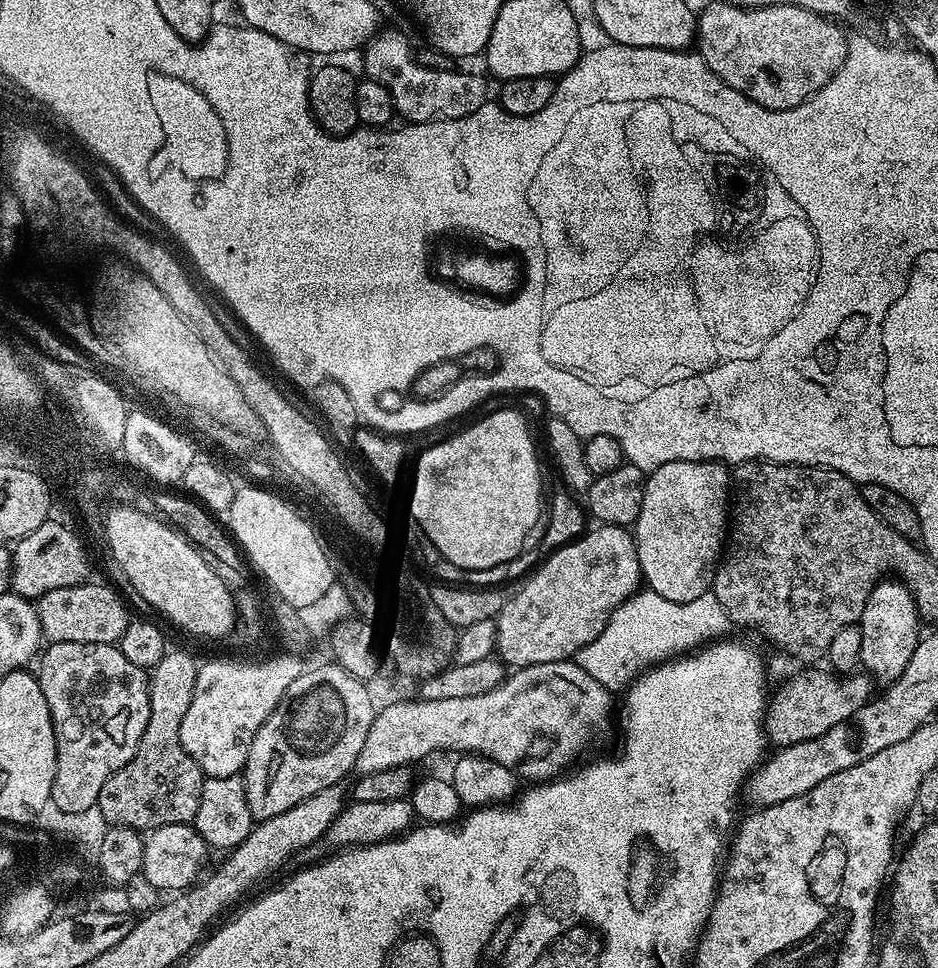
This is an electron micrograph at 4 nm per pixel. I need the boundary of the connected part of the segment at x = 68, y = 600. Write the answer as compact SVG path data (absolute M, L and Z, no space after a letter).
M85 582L78 586L66 586L62 590L50 590L35 601L38 622L41 623L41 634L48 644L58 642L90 642L91 644L119 645L130 613L120 596L104 584Z

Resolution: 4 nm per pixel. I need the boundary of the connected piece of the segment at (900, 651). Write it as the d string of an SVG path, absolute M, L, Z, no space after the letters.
M885 578L876 584L874 590L870 590L870 598L866 598L858 627L862 634L859 663L863 671L879 683L881 680L881 685L891 684L902 670L906 670L906 662L914 658L914 650L922 635L920 611L907 584L896 578Z

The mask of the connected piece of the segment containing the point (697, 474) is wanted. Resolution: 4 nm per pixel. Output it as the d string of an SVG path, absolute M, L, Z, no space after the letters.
M703 460L702 462L666 462L666 466L658 466L658 470L647 473L642 494L642 510L638 510L638 518L634 525L636 549L640 574L647 591L662 594L666 602L694 602L694 598L702 598L712 587L712 580L716 577L717 567L726 548L726 533L730 528L730 468L729 465L718 460Z

